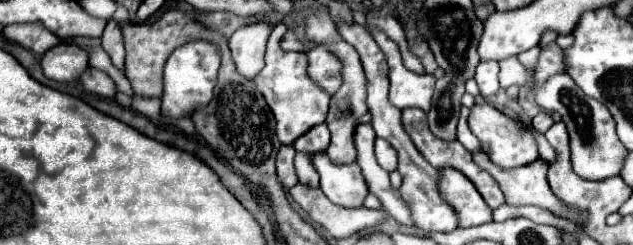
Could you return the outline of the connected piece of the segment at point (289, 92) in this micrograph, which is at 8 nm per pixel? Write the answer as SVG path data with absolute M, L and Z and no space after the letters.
M283 22L275 24L265 54L265 68L255 76L255 84L259 92L265 96L275 120L277 120L277 138L281 144L293 144L301 134L311 130L313 126L325 122L327 108L331 96L325 90L319 90L311 78L307 78L307 56L303 52L287 52L281 48L281 38L285 36L287 26Z

